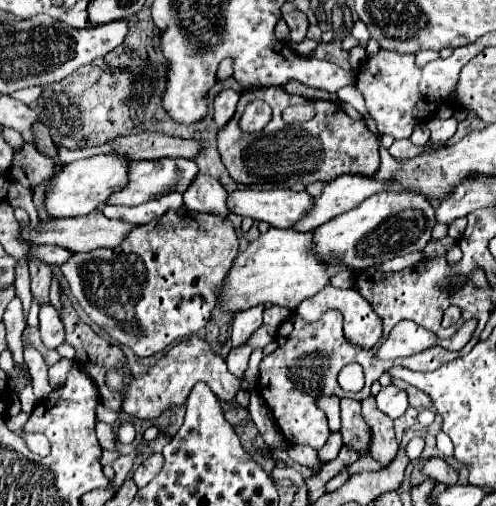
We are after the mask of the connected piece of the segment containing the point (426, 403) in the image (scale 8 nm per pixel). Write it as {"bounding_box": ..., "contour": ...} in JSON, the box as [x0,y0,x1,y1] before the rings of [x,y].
{"bounding_box":[392,378,431,409],"contour":[[[393,378],[392,383],[407,393],[411,407],[419,407],[419,409],[421,407],[431,407],[431,399],[425,393],[419,393],[419,389],[415,389],[415,387],[411,387],[411,385],[395,378]]]}

